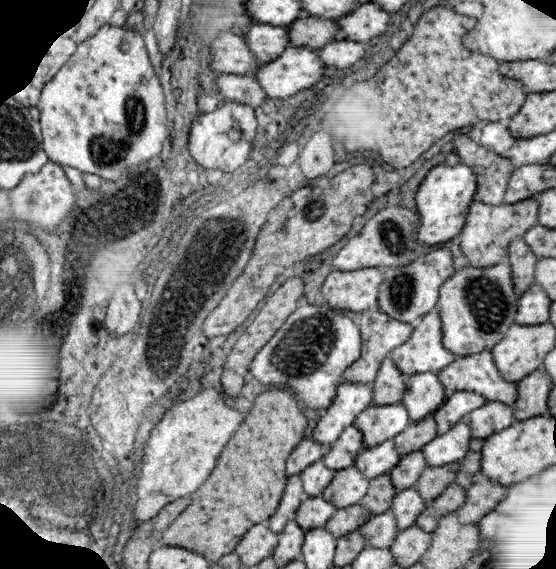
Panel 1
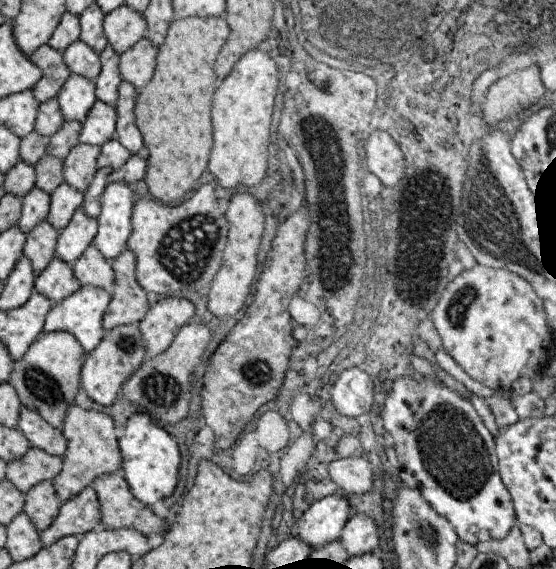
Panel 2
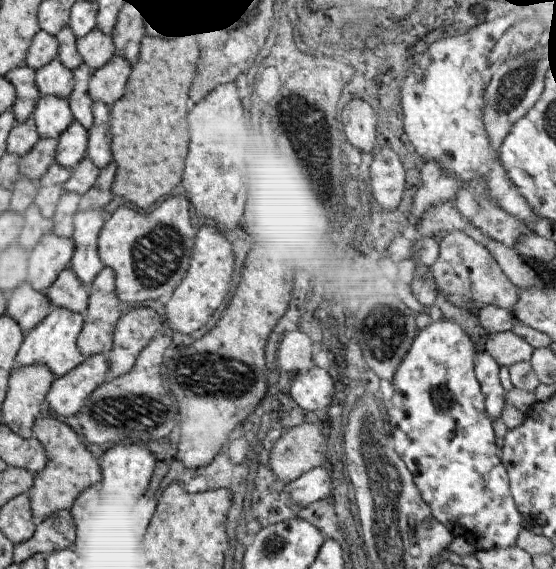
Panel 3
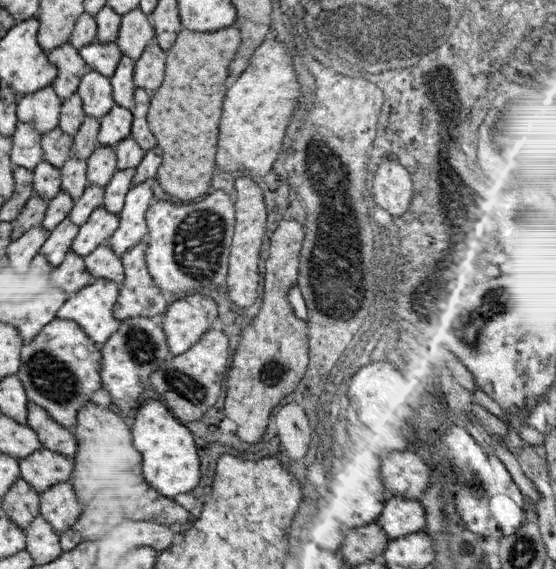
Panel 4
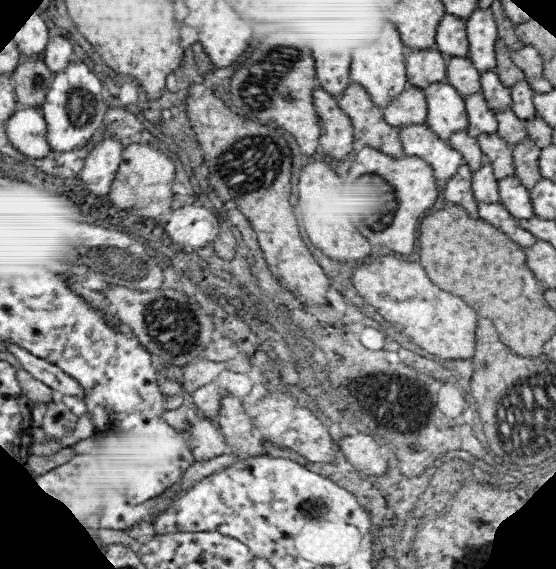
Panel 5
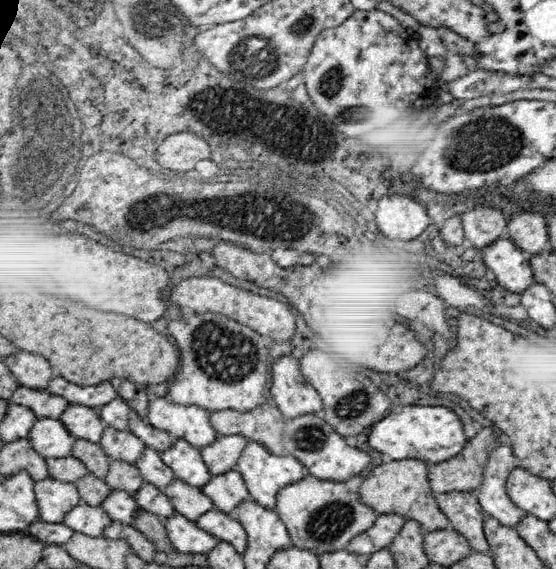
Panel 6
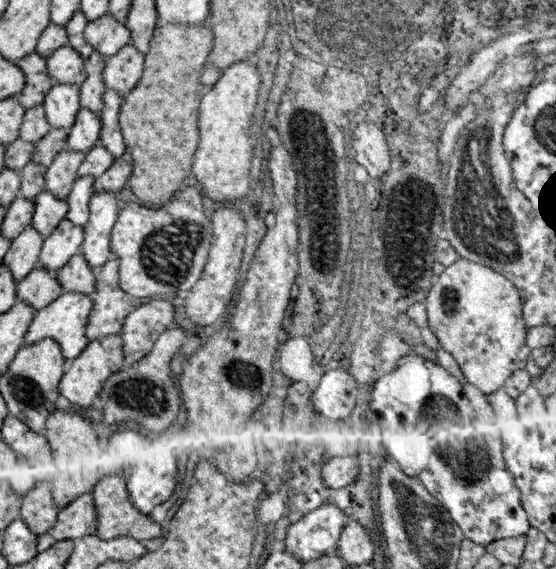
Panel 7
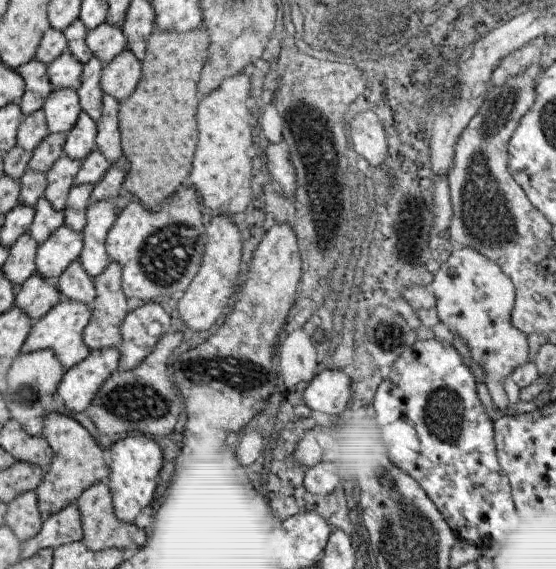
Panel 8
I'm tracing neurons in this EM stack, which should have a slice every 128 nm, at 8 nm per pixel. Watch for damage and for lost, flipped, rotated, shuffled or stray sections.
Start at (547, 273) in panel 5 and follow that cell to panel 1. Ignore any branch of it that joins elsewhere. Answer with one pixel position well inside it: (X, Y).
(261, 541)

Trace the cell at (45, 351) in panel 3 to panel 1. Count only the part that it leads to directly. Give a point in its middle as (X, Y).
(424, 350)

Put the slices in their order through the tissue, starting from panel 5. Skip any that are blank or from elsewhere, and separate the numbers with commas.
5, 3, 8, 7, 2, 6, 4, 1

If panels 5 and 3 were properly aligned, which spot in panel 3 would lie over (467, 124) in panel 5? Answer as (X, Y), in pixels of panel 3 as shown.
(37, 239)

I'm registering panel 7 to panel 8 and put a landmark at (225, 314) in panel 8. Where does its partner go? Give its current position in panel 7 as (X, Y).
(218, 315)

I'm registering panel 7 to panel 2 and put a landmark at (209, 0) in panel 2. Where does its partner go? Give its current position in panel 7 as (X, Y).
(202, 1)

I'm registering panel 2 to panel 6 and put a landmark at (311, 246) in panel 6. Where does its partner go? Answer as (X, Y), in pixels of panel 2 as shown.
(322, 310)

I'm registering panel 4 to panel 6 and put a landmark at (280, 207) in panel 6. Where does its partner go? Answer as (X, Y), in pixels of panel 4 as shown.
(341, 278)

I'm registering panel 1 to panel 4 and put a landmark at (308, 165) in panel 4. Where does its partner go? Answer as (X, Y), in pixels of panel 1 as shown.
(178, 377)

